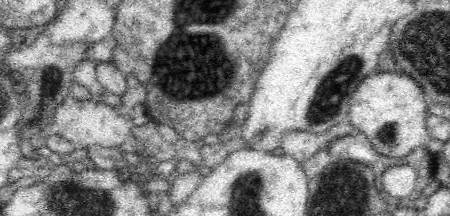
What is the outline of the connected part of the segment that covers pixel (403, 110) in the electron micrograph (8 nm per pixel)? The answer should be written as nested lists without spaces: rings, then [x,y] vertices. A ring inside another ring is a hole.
[[[380,72],[369,75],[352,94],[347,123],[351,124],[355,133],[363,134],[379,155],[400,159],[417,148],[425,148],[432,139],[425,128],[427,116],[427,102],[425,102],[425,96],[423,96],[417,81],[411,80],[411,77],[403,73],[395,75],[392,72]]]

